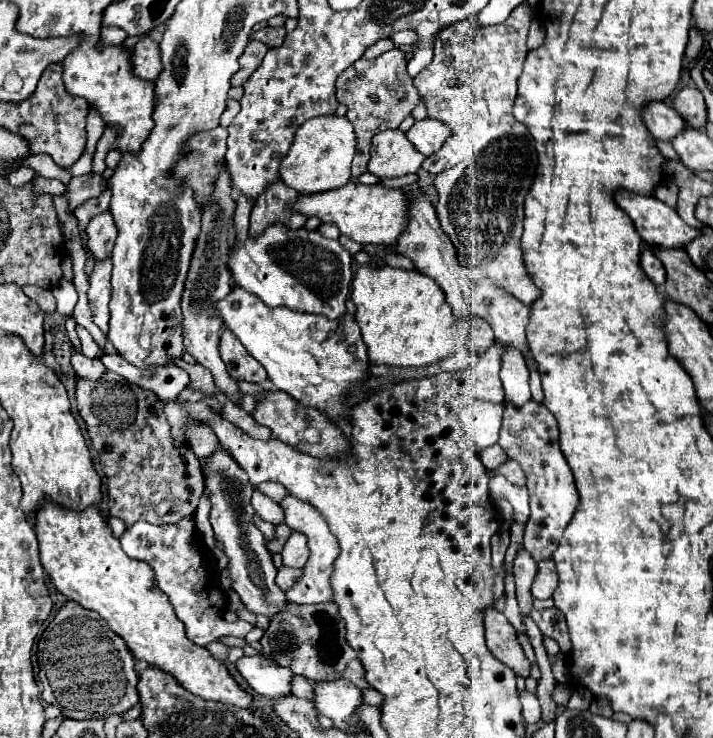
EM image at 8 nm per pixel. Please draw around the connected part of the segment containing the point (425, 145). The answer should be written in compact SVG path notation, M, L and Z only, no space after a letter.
M424 119L414 123L406 137L422 155L428 157L438 151L448 137L452 137L452 129L438 119Z

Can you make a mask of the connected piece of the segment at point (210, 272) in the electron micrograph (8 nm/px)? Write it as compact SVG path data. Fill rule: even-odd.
M224 167L222 179L218 179L218 203L214 207L206 207L202 211L202 235L198 237L198 247L194 249L190 271L186 277L186 287L182 293L182 329L184 329L184 343L186 351L196 359L196 363L208 367L212 371L216 389L222 391L234 405L242 403L242 391L238 383L228 375L220 353L218 353L218 343L220 343L220 329L222 329L222 319L214 319L214 303L218 299L224 299L228 291L232 289L232 279L230 271L226 271L226 247L232 243L232 217L236 203L230 197L232 193L232 183L230 183L230 173Z

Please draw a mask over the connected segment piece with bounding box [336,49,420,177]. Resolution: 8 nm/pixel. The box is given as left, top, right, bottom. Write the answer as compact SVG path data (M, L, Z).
M392 49L386 55L376 59L358 59L336 79L336 97L342 105L348 107L348 121L354 125L358 135L358 151L352 163L352 175L360 177L366 173L370 159L372 137L378 131L398 129L398 125L412 115L414 107L420 103L420 95L412 83L412 77L406 73L406 59L400 49Z

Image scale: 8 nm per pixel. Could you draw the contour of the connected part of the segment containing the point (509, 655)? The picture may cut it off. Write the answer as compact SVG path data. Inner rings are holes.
M488 609L486 617L484 617L484 625L486 625L486 645L488 645L490 653L500 663L510 667L514 671L514 675L528 679L530 661L526 659L526 655L518 643L518 637L516 637L516 629L510 625L510 621L496 609Z

